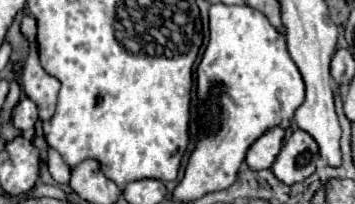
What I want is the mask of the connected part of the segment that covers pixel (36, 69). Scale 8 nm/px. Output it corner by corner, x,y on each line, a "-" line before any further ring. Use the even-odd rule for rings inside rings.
37,42
29,44
29,56
23,68
23,92
37,104
39,108
39,118
49,120
55,112
57,104
57,94
59,94
59,80
49,76
37,56

